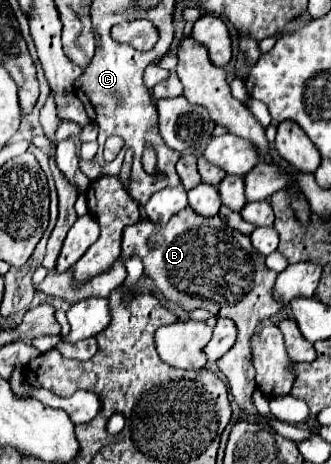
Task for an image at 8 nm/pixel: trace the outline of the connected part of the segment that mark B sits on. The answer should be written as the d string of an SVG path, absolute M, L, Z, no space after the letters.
M186 207L178 215L174 215L166 225L164 223L152 223L152 221L138 221L138 223L124 229L122 255L108 273L100 273L98 277L84 283L82 287L76 287L74 281L72 281L72 271L66 271L66 273L52 271L34 289L42 291L50 297L64 297L66 301L74 301L74 303L82 301L86 297L92 297L92 295L94 297L108 297L116 287L122 285L122 279L124 279L124 273L126 273L124 271L124 259L130 257L132 253L142 257L144 273L154 279L154 283L158 285L158 289L164 293L164 297L168 301L178 303L188 311L208 309L210 313L216 313L220 317L228 317L236 323L236 327L238 327L236 345L218 361L218 369L226 375L226 379L230 383L230 389L232 389L232 395L234 395L234 401L240 405L240 409L244 413L256 413L256 407L250 401L250 395L256 389L254 367L252 367L252 359L250 359L250 335L254 335L254 331L256 331L256 327L260 325L262 319L268 319L268 317L276 315L280 309L284 309L284 303L274 297L274 281L276 281L278 275L264 265L264 255L260 255L252 247L250 237L246 237L244 233L228 227L218 215L216 217L204 217L204 215L198 215L192 207Z

